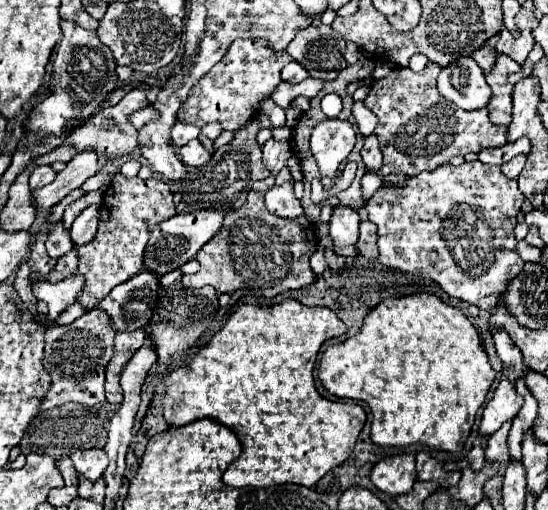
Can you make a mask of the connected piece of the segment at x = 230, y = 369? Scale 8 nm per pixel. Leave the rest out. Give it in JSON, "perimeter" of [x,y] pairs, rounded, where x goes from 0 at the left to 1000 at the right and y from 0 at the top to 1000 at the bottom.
{"perimeter":[[[518,588],[518,592],[507,596],[507,600],[480,602],[460,596],[443,596],[420,620],[420,627],[409,635],[409,643],[401,651],[391,655],[391,663],[347,706],[347,714],[339,722],[325,722],[318,725],[307,745],[303,745],[303,776],[299,776],[299,820],[310,835],[336,835],[336,831],[347,831],[347,827],[358,827],[358,824],[369,824],[369,820],[383,820],[383,824],[394,824],[394,827],[405,827],[409,835],[423,839],[427,851],[438,859],[438,871],[442,871],[442,890],[431,906],[423,906],[416,914],[416,922],[409,925],[405,941],[409,949],[423,953],[423,957],[442,957],[442,953],[500,953],[500,949],[547,949],[547,953],[573,953],[599,922],[620,914],[646,882],[646,871],[653,863],[653,851],[661,847],[664,839],[664,827],[668,827],[668,808],[657,792],[628,792],[628,788],[606,788],[606,784],[595,784],[580,773],[577,757],[573,757],[573,737],[569,737],[569,725],[573,725],[573,710],[577,710],[577,698],[580,698],[580,686],[588,678],[588,671],[602,667],[606,659],[624,659],[631,655],[635,643],[631,635],[613,620],[613,612],[606,612],[602,604],[588,604],[588,600],[555,600],[547,596],[544,588]]]}

